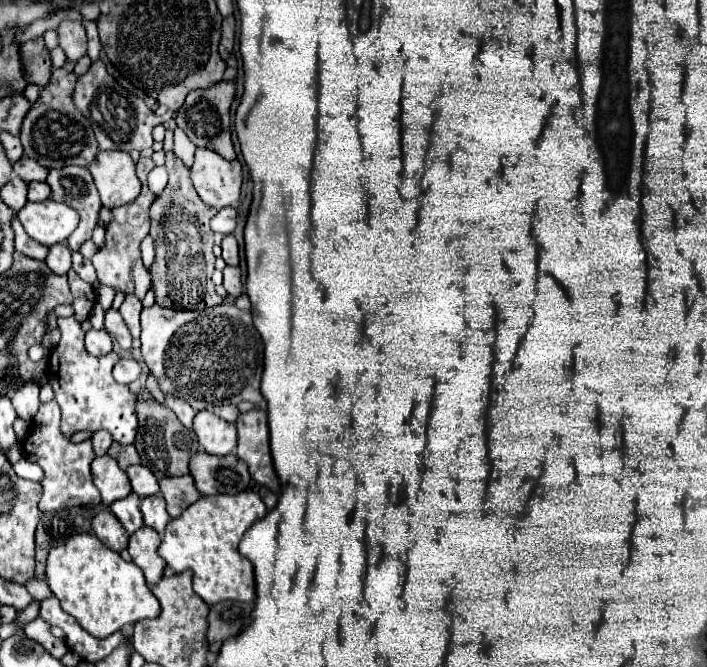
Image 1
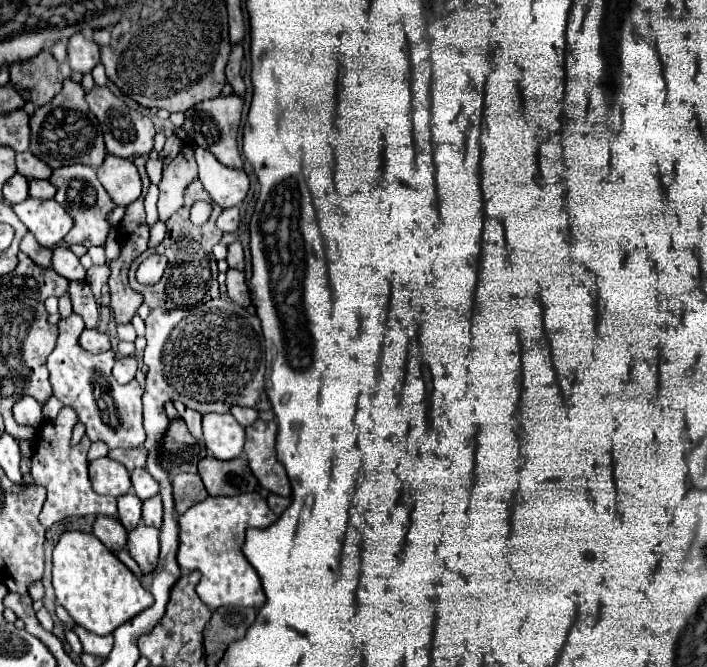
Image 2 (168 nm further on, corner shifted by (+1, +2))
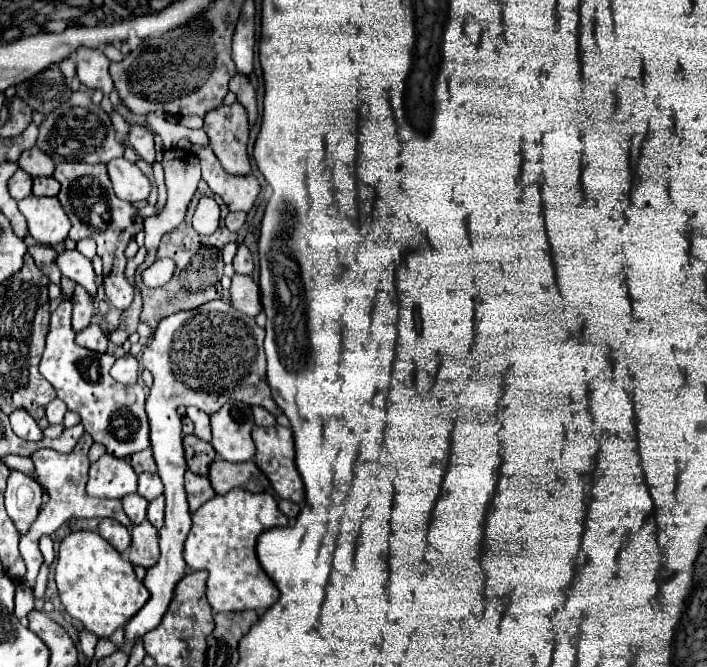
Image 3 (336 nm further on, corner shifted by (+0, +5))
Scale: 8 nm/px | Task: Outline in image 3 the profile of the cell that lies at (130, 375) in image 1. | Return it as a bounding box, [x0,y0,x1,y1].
[111,354,139,384]

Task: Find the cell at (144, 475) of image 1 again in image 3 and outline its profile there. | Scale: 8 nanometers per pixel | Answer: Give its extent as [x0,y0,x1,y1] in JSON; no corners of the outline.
[137,472,163,500]

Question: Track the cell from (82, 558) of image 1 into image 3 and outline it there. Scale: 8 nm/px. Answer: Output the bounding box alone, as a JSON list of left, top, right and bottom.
[55,530,149,638]

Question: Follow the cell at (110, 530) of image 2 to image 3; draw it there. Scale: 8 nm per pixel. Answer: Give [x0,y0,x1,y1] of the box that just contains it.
[99,518,129,552]

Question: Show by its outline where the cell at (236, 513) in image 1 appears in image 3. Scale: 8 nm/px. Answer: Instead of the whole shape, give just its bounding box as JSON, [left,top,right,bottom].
[185,490,287,612]

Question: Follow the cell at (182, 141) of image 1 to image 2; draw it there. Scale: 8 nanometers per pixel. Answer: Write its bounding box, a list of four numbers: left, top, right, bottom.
[158,145,198,223]

